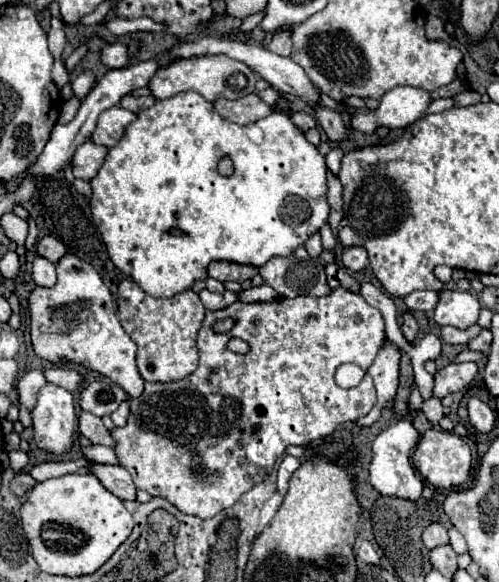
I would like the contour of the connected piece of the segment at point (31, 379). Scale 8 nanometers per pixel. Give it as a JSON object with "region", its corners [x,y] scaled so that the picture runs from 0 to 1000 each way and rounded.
{"region":[[[58,636],[50,646],[42,646],[38,660],[34,660],[34,674],[38,674],[38,725],[58,735],[62,732],[62,711],[58,704],[70,698],[74,691],[74,674],[94,660],[86,636]]]}

